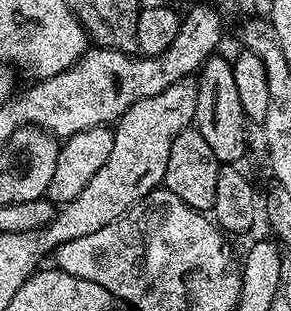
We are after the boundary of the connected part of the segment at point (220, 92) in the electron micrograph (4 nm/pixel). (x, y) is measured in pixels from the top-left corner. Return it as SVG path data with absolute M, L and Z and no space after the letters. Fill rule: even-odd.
M214 55L206 59L196 74L197 102L193 119L195 128L211 147L218 163L232 165L240 162L240 157L244 155L245 148L249 145L250 126L243 111L243 103L239 103L239 91L235 88L233 62L228 56L226 58L221 56Z

